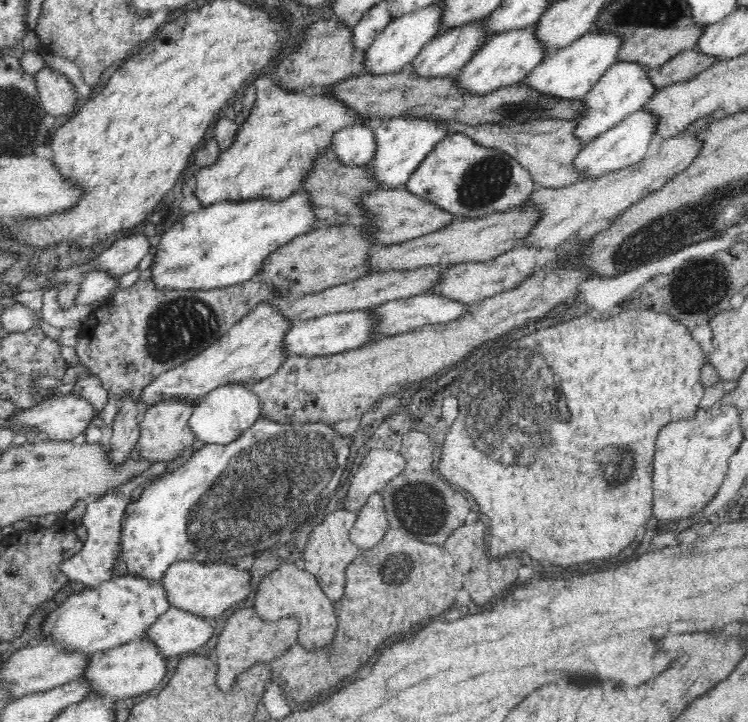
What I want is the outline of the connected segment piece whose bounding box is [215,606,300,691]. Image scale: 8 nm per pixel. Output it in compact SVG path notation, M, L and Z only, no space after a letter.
M255 607L237 609L222 626L217 640L215 654L217 656L217 685L220 690L228 691L241 671L246 671L252 663L269 663L280 656L299 638L300 621L296 617L284 617L268 622L261 619Z

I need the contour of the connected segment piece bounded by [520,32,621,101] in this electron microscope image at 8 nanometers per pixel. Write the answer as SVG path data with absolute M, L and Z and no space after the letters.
M589 32L571 46L546 54L543 61L520 84L558 101L581 101L608 67L617 62L620 46L620 38L612 33Z

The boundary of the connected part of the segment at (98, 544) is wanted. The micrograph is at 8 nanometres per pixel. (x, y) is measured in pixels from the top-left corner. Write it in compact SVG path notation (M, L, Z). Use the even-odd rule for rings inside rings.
M108 493L106 496L91 499L87 502L86 512L82 516L82 526L87 531L86 540L81 549L70 558L60 563L59 569L68 582L76 582L80 588L96 589L104 582L111 581L115 573L113 566L117 561L118 551L121 550L121 520L126 508L132 504L130 495L117 496Z

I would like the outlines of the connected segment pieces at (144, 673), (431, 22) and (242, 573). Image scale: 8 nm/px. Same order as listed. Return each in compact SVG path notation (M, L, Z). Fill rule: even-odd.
M137 639L114 648L95 652L88 656L85 664L84 678L88 680L92 694L96 698L114 696L130 702L138 700L138 696L157 688L166 674L166 657L162 657L148 640Z
M438 4L428 6L427 9L416 13L405 14L403 17L392 20L382 33L374 38L370 47L365 49L365 63L363 72L366 74L394 74L410 66L413 59L428 42L438 34L441 10Z
M192 560L176 561L165 570L164 578L161 579L165 598L172 607L212 620L244 600L250 594L250 584L251 576L248 570L236 569L231 561L207 564Z

